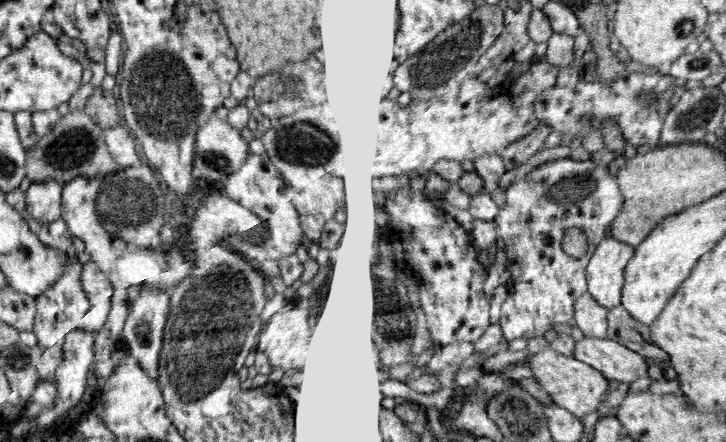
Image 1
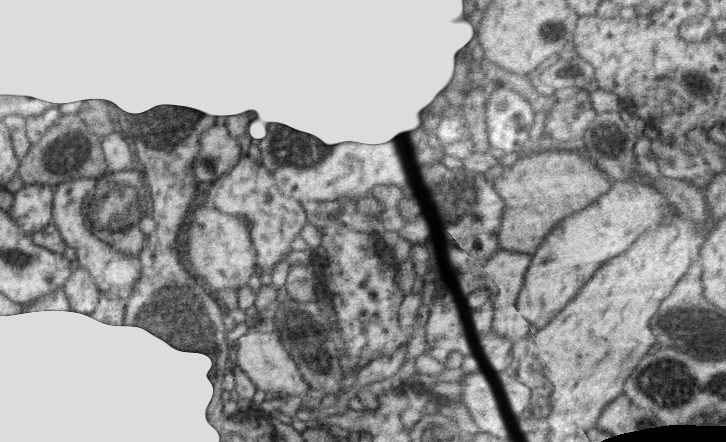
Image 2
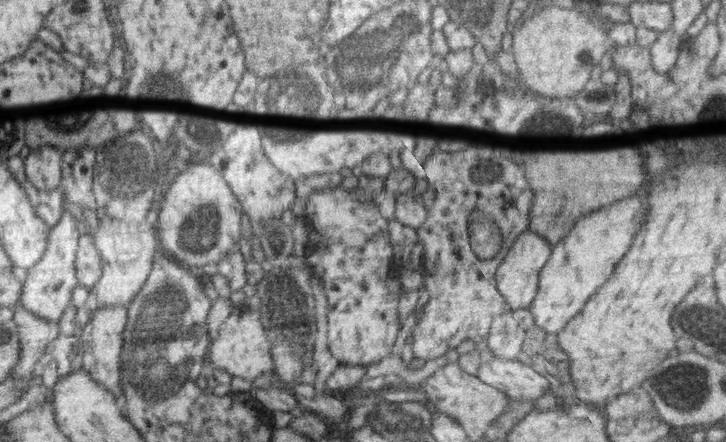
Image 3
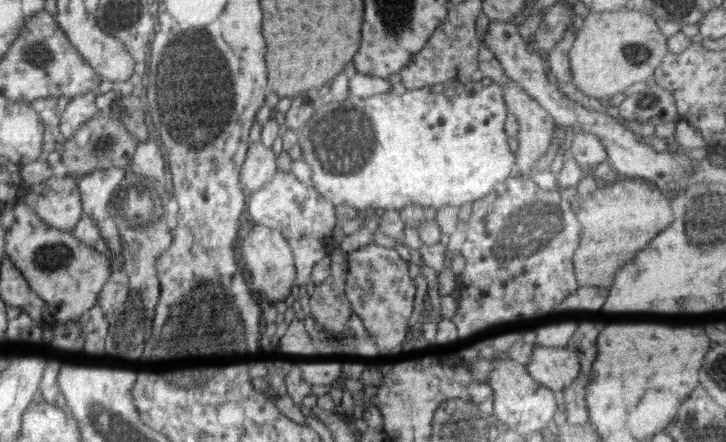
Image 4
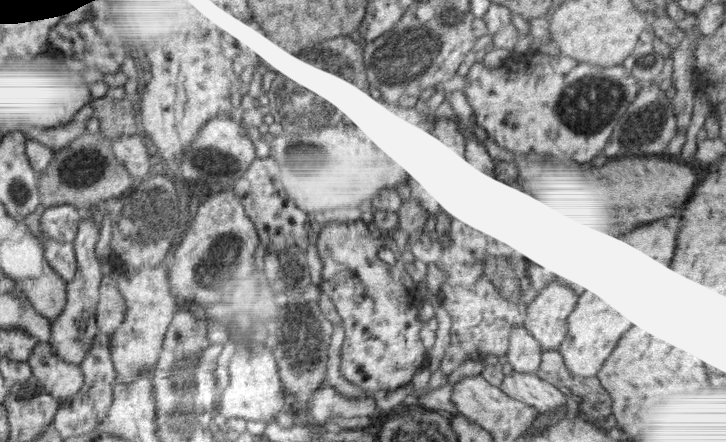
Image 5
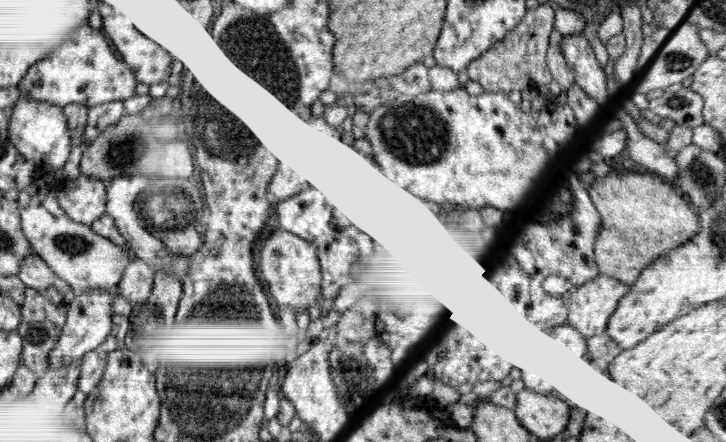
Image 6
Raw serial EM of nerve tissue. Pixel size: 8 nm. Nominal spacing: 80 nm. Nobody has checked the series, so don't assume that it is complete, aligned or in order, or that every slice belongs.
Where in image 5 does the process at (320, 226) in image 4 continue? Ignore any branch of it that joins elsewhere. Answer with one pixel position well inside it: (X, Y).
(278, 222)

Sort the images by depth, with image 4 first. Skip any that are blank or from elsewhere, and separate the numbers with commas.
4, 6, 2, 1, 3, 5

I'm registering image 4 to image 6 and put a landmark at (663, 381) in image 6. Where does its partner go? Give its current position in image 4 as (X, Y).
(649, 348)

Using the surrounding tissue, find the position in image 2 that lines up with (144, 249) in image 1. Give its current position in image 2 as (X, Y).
(128, 253)

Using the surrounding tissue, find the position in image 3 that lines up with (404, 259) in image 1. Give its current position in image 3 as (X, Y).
(322, 272)

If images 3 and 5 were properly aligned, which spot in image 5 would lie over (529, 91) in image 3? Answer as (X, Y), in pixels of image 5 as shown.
(578, 64)

